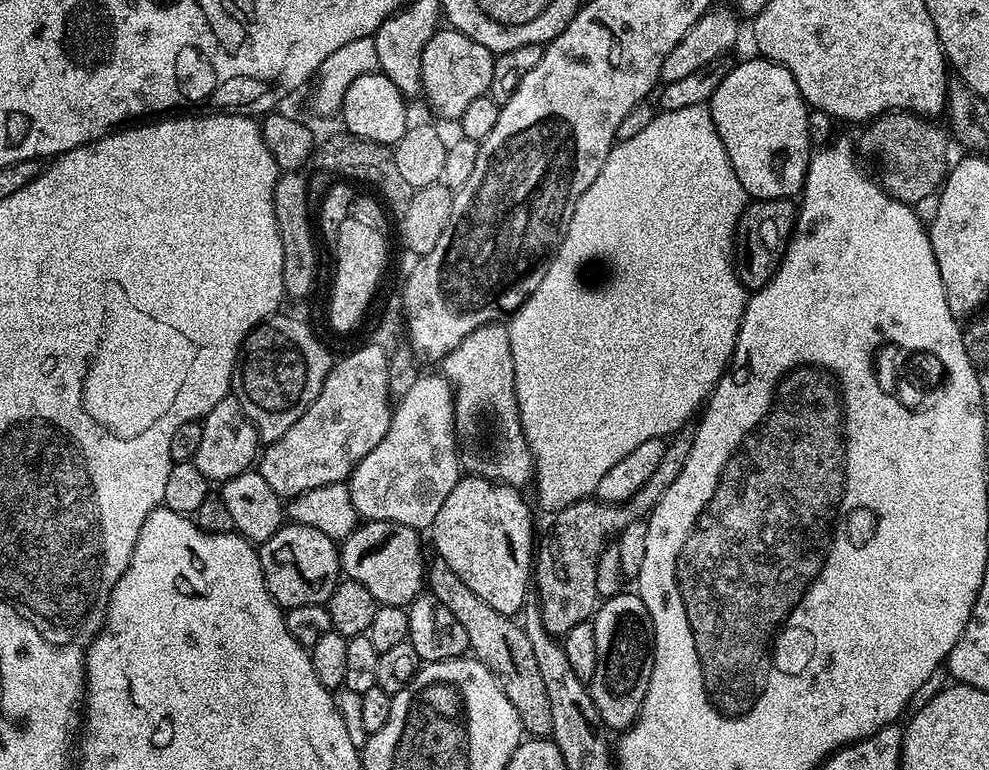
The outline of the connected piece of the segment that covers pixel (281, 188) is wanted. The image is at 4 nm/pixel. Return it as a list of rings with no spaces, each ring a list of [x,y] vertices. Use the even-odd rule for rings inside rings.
[[[303,171],[277,175],[272,191],[274,218],[278,226],[278,238],[282,238],[282,282],[289,297],[300,300],[312,292],[316,284],[316,240],[314,224],[308,221],[310,205],[307,198],[308,181]]]

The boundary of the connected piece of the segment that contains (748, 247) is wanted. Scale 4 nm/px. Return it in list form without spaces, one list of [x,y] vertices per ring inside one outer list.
[[[753,199],[740,215],[734,241],[734,263],[740,283],[749,290],[765,288],[784,261],[784,251],[796,226],[797,205],[791,199]]]

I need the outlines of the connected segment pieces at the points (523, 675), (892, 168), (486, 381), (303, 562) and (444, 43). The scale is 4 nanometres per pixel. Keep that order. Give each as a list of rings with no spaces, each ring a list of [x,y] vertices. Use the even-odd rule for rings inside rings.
[[[433,555],[426,568],[426,588],[431,599],[444,605],[466,630],[470,652],[477,660],[482,660],[496,676],[506,698],[518,710],[525,733],[532,738],[548,738],[552,734],[550,718],[550,697],[546,695],[546,685],[542,683],[542,670],[538,670],[538,661],[534,659],[534,649],[530,647],[530,638],[526,638],[523,627],[513,617],[494,610],[487,602],[482,602],[441,556]]]
[[[893,110],[891,112],[885,112],[883,116],[878,116],[875,120],[871,121],[871,123],[865,127],[868,129],[866,129],[865,132],[860,136],[860,144],[858,140],[859,151],[861,148],[861,150],[864,152],[876,152],[877,173],[875,172],[875,175],[878,177],[878,183],[880,187],[883,188],[884,191],[889,192],[896,200],[900,200],[904,204],[914,205],[921,201],[921,199],[925,197],[926,194],[934,194],[936,192],[939,193],[940,189],[944,186],[944,181],[948,179],[948,173],[950,171],[950,159],[948,160],[948,140],[950,144],[950,136],[949,133],[945,131],[945,129],[944,133],[943,130],[940,129],[938,125],[936,125],[936,123],[937,121],[935,119],[917,116],[914,112],[907,110]]]
[[[503,323],[487,324],[474,334],[462,338],[454,350],[444,355],[442,375],[447,378],[454,393],[454,418],[456,419],[456,439],[460,449],[460,467],[473,476],[485,476],[498,484],[508,484],[512,488],[523,489],[534,480],[532,451],[522,430],[518,398],[514,390],[514,354],[510,354],[510,334]]]
[[[295,522],[285,523],[265,544],[259,545],[260,565],[264,585],[270,590],[281,609],[307,604],[327,605],[330,594],[342,579],[340,549],[337,541],[331,540],[314,526],[302,526]]]
[[[451,26],[441,27],[426,42],[426,50],[422,50],[422,96],[428,99],[428,104],[444,120],[459,121],[466,106],[474,102],[474,98],[485,95],[490,86],[490,78],[494,78],[494,62],[496,56],[482,42],[474,42],[465,32],[460,32]]]

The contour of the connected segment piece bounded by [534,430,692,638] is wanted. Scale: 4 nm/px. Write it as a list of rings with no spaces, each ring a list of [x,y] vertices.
[[[681,430],[675,433],[671,437],[662,462],[658,462],[658,470],[654,470],[654,474],[650,474],[647,482],[625,504],[605,504],[595,498],[585,498],[576,504],[566,506],[561,512],[557,512],[551,517],[552,525],[549,526],[548,533],[541,540],[539,537],[538,547],[534,552],[534,596],[540,605],[540,617],[544,623],[544,629],[551,636],[563,638],[567,632],[574,630],[574,626],[585,623],[595,613],[598,607],[598,558],[604,553],[609,541],[619,537],[620,531],[630,521],[645,519],[655,504],[660,501],[664,491],[670,486],[674,486],[674,478],[678,478],[678,474],[682,474],[682,470],[686,466],[686,458],[690,458],[691,445],[691,431]]]

